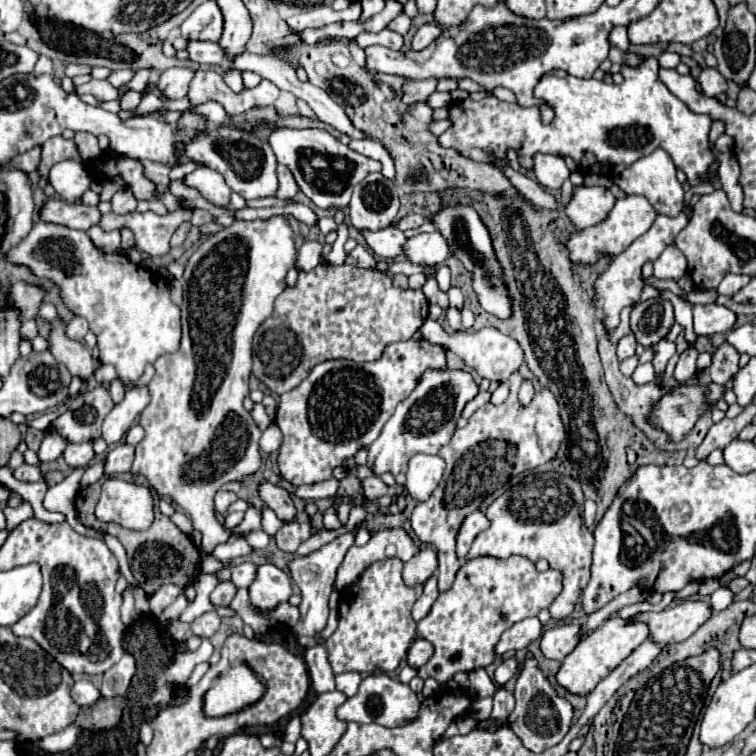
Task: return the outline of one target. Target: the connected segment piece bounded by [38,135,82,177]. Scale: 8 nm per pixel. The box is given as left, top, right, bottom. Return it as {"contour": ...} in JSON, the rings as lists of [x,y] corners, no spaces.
{"contour":[[[56,135],[56,137],[48,139],[42,145],[42,159],[40,159],[40,165],[38,165],[40,177],[48,177],[48,171],[52,169],[52,165],[56,165],[60,161],[66,161],[66,159],[82,161],[76,143],[64,139],[62,135]]]}

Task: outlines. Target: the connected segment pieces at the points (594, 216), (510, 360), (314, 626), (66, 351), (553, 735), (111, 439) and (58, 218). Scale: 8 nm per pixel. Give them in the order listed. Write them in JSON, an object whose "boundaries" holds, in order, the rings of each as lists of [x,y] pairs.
{"boundaries":[[[[580,185],[574,187],[572,199],[564,211],[576,229],[584,229],[606,219],[606,213],[610,213],[612,205],[614,201],[610,189]]],[[[426,319],[424,325],[420,327],[420,333],[422,333],[422,337],[426,341],[438,343],[438,345],[448,347],[450,351],[454,351],[458,357],[462,357],[466,361],[466,365],[476,369],[480,377],[486,377],[490,381],[504,381],[504,379],[508,379],[524,363],[524,353],[522,353],[518,341],[514,341],[512,337],[500,333],[494,327],[486,327],[486,329],[480,329],[480,331],[474,331],[474,333],[458,331],[454,335],[446,335],[446,331],[440,327],[438,321]]],[[[356,529],[336,537],[332,543],[324,545],[322,549],[306,555],[306,557],[296,557],[288,563],[290,567],[290,573],[292,573],[292,579],[296,581],[296,585],[300,587],[302,591],[302,603],[298,605],[300,609],[300,621],[294,625],[294,631],[298,635],[308,635],[308,637],[316,637],[324,631],[326,627],[326,619],[328,619],[328,597],[332,593],[332,587],[334,587],[334,577],[336,577],[336,569],[340,567],[346,551],[350,549],[350,545],[354,543],[354,535],[356,535]]],[[[56,317],[50,323],[50,337],[48,337],[50,353],[54,355],[56,361],[64,363],[72,375],[78,375],[82,379],[92,377],[98,367],[98,361],[94,361],[92,351],[84,343],[68,339],[64,329],[66,323],[60,317]]],[[[526,651],[524,663],[520,665],[514,697],[516,697],[516,707],[508,717],[508,727],[520,737],[526,749],[530,749],[532,753],[542,753],[564,739],[564,735],[572,725],[574,707],[556,693],[556,689],[550,685],[550,681],[538,667],[538,661],[532,651]]],[[[132,387],[126,391],[124,401],[114,405],[114,409],[106,415],[102,425],[102,439],[112,445],[124,439],[126,431],[134,425],[136,417],[150,403],[150,393],[144,387]]],[[[50,197],[46,201],[40,217],[42,217],[42,221],[66,225],[70,229],[88,231],[90,227],[100,223],[102,213],[98,211],[98,207],[88,207],[84,203],[66,203],[62,199]]]]}

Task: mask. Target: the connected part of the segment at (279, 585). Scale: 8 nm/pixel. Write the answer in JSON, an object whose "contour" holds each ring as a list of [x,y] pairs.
{"contour":[[[272,563],[258,565],[256,579],[248,587],[250,603],[254,607],[274,607],[282,601],[288,601],[292,595],[290,577]]]}

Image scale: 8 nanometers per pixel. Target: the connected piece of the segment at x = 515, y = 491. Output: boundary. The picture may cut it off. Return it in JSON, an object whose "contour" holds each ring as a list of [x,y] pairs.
{"contour":[[[532,473],[518,485],[504,491],[486,509],[490,527],[474,539],[468,559],[480,555],[492,555],[500,559],[524,555],[534,563],[538,559],[546,559],[552,569],[558,569],[566,575],[562,593],[550,605],[552,619],[566,619],[574,611],[580,593],[590,579],[594,537],[586,527],[582,527],[582,509],[584,495],[580,483],[574,477],[560,473]]]}

